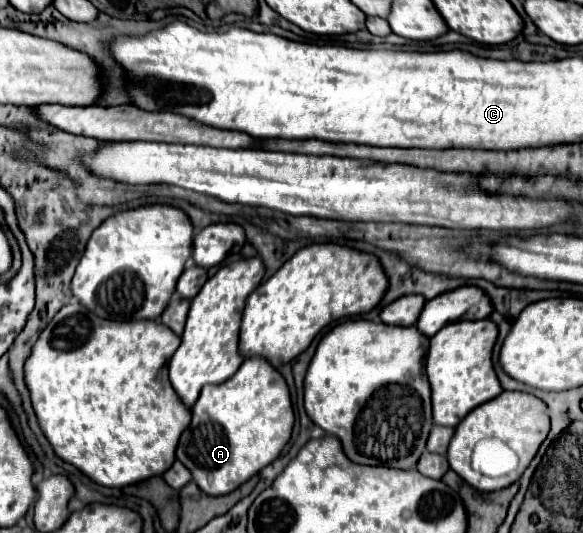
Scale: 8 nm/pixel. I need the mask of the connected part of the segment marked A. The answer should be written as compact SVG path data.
M246 359L226 383L200 391L200 399L192 407L192 421L180 437L176 459L188 467L194 483L206 495L228 495L280 455L292 427L294 411L284 377L264 359Z

